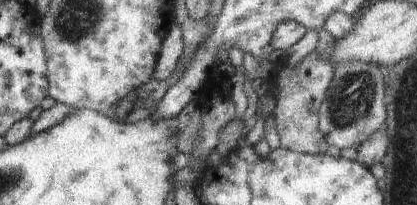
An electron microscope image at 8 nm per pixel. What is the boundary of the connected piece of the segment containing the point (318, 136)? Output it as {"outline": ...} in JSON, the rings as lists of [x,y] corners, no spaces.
{"outline":[[[315,51],[307,55],[295,69],[283,63],[277,76],[274,77],[272,90],[278,98],[279,135],[281,148],[302,154],[322,154],[325,151],[325,139],[319,131],[319,107],[331,85],[334,67],[331,61],[323,59]]]}

